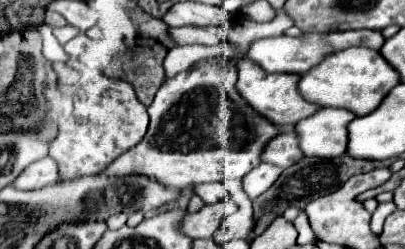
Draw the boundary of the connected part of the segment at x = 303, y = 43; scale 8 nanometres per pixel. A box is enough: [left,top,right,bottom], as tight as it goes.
[247,29,385,73]

